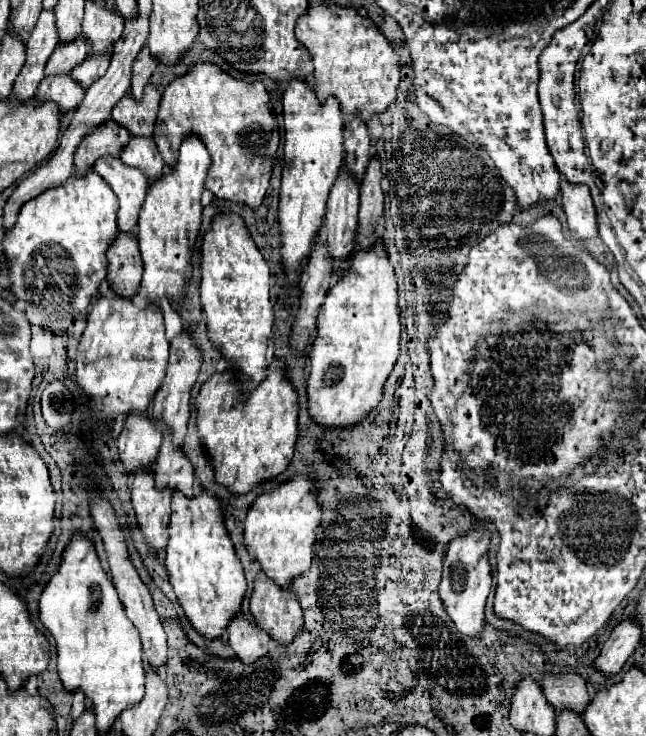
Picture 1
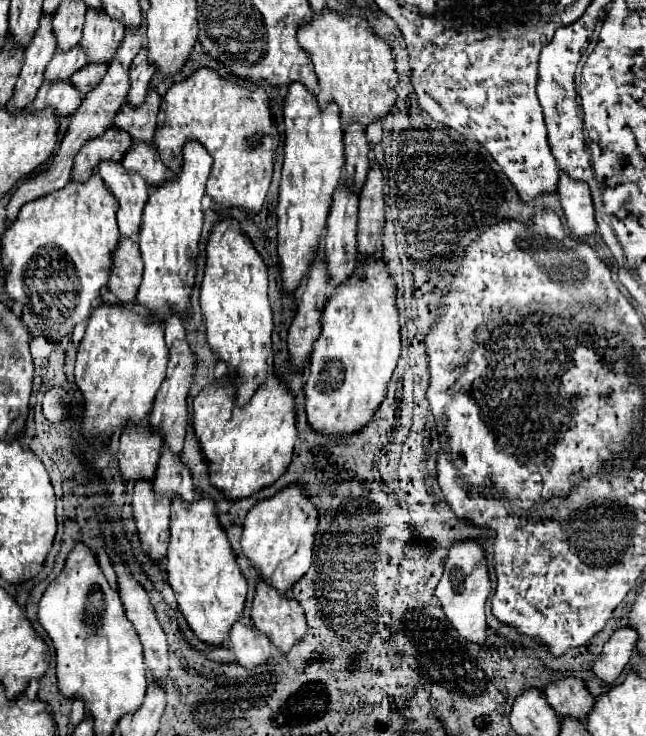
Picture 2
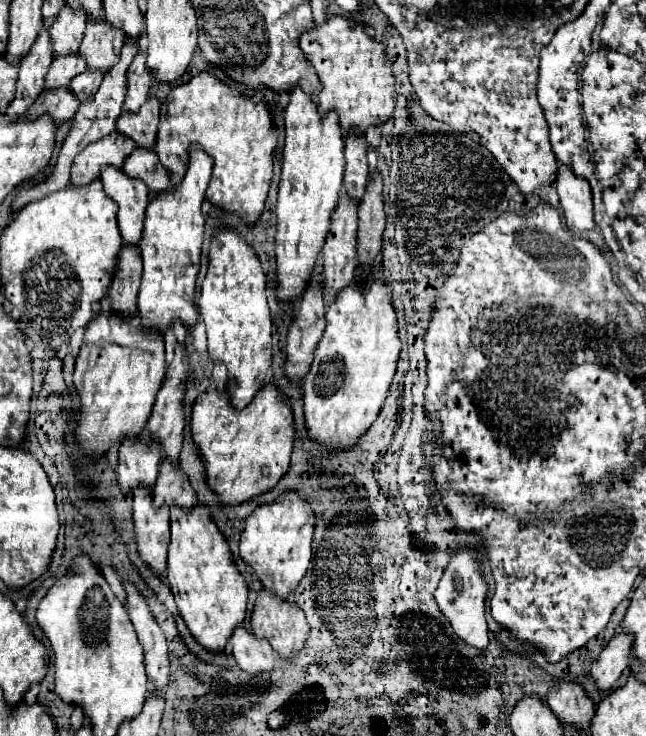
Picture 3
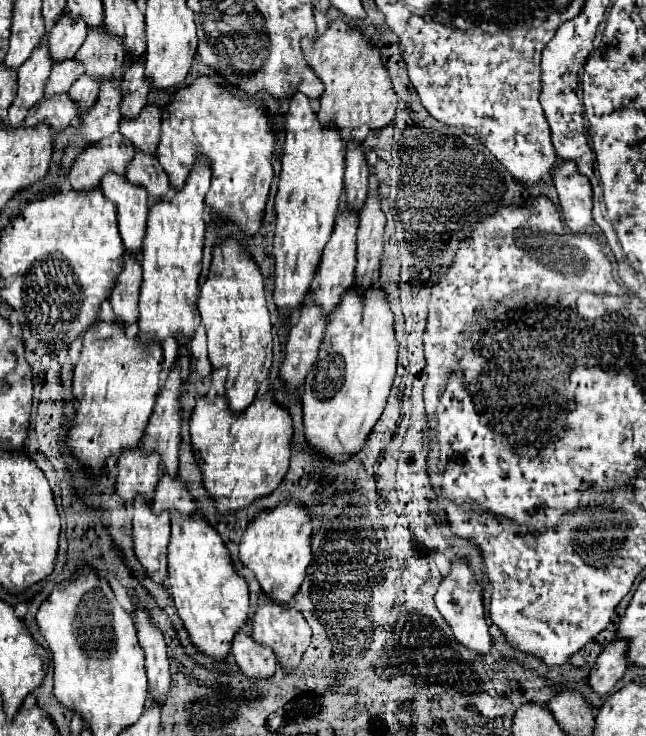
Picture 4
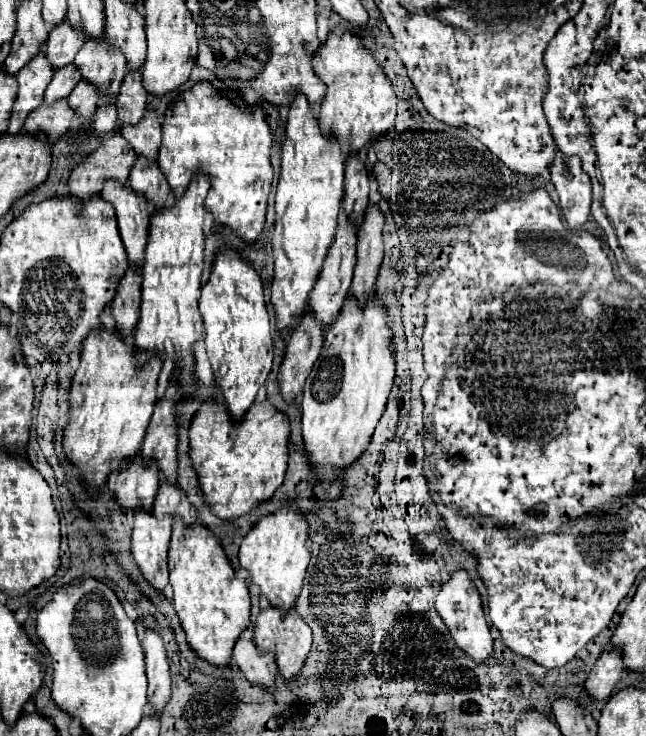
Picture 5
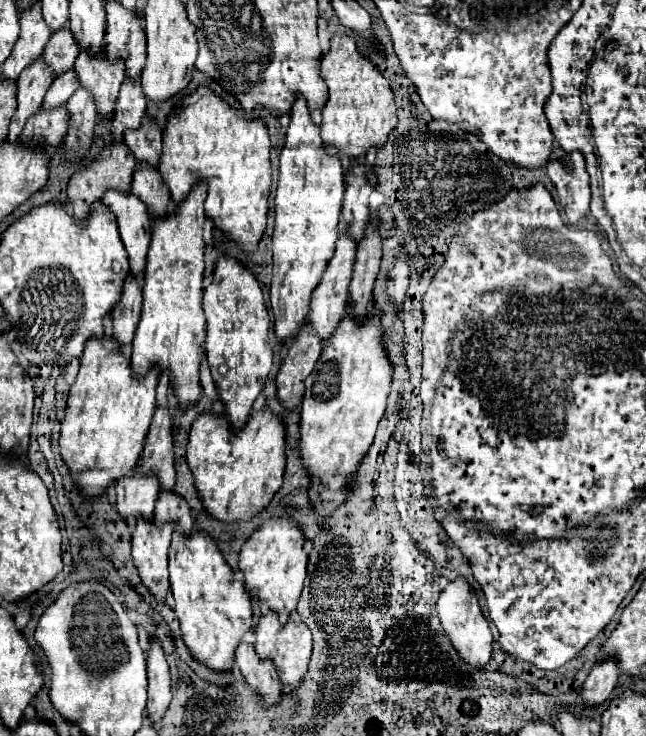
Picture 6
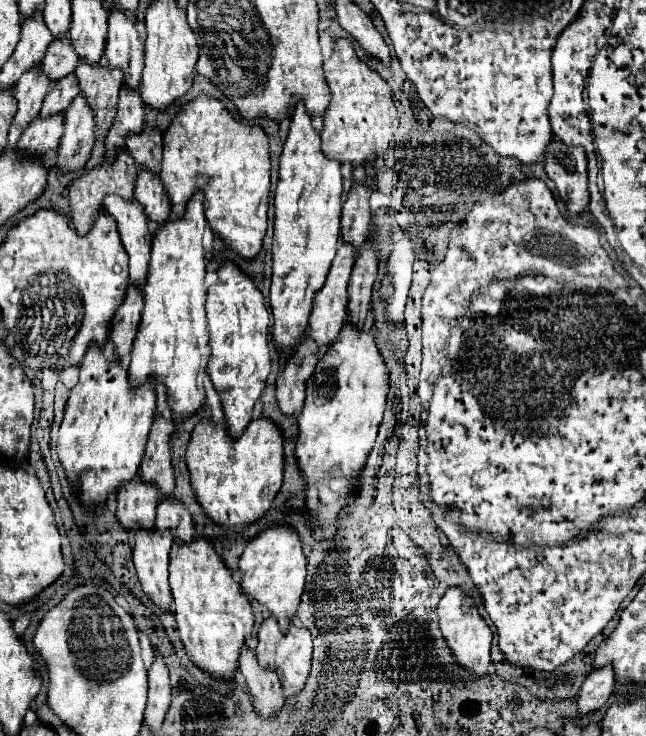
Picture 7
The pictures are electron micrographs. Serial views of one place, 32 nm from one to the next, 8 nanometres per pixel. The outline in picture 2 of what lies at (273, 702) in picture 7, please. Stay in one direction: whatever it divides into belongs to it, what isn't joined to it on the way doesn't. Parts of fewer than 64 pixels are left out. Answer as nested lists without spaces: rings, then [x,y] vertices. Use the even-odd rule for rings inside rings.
[[[236,622],[230,628],[228,646],[234,650],[236,660],[246,668],[264,664],[274,654],[274,646],[270,640],[264,638],[264,634],[258,634],[258,630],[254,630],[254,626],[240,624],[240,622]]]

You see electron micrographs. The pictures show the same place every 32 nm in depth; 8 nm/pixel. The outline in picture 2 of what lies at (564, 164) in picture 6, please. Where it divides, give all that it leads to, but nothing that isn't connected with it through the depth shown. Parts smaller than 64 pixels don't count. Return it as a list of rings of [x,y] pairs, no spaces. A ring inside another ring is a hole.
[[[562,172],[558,182],[558,196],[560,196],[560,204],[564,208],[564,216],[572,236],[578,240],[594,236],[596,220],[594,220],[594,206],[592,206],[588,184],[574,182]]]

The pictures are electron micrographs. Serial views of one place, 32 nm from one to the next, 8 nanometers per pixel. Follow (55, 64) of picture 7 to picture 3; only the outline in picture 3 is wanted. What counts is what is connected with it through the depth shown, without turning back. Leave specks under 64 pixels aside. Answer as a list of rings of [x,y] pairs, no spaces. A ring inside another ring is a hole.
[[[66,2],[66,6],[62,6],[58,18],[54,18],[50,26],[54,52],[56,54],[76,52],[84,36],[84,24],[86,14],[82,14],[82,10],[70,10],[70,4]]]

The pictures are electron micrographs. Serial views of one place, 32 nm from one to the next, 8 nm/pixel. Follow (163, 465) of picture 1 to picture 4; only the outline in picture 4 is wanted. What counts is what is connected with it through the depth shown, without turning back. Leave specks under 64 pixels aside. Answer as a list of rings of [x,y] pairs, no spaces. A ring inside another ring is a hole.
[[[162,470],[162,476],[154,490],[152,508],[156,514],[160,514],[162,510],[180,510],[182,514],[196,512],[188,486],[182,486],[182,478],[178,478],[178,474],[170,474],[168,470]]]

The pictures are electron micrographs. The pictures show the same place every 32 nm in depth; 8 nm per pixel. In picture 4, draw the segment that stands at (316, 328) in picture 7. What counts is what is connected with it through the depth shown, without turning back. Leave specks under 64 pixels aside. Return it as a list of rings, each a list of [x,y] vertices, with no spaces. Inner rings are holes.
[[[342,200],[342,206],[338,210],[338,218],[334,222],[334,234],[330,236],[330,242],[326,244],[326,250],[322,254],[320,270],[312,282],[314,298],[324,308],[324,314],[330,314],[332,308],[340,302],[340,296],[344,290],[348,290],[354,282],[354,266],[356,266],[356,230],[358,230],[358,216],[346,206]]]

